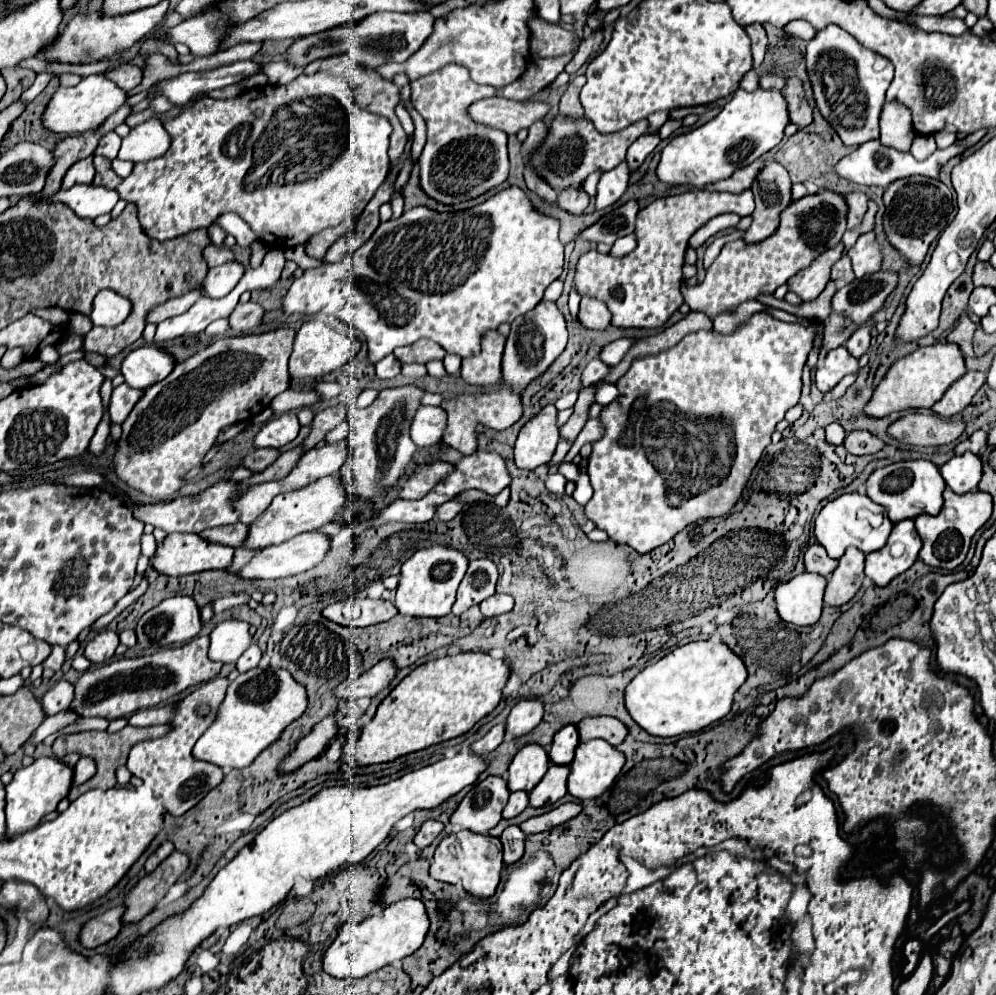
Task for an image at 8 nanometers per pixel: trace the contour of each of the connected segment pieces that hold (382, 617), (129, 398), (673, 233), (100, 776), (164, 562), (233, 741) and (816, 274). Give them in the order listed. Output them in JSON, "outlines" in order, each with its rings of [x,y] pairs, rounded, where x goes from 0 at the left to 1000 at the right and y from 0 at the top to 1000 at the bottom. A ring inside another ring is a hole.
{"outlines":[[[[355,601],[351,605],[337,605],[323,613],[323,617],[339,627],[359,631],[359,629],[373,629],[388,623],[394,623],[400,613],[390,603],[373,603],[373,601]]],[[[127,385],[121,386],[112,393],[110,402],[110,416],[112,416],[112,424],[122,424],[122,418],[129,418],[133,408],[139,404],[139,400],[143,398],[145,392],[135,392],[129,390]],[[122,414],[122,416],[118,416]]],[[[693,191],[681,197],[669,197],[661,199],[649,209],[641,213],[639,219],[639,241],[641,247],[629,255],[627,259],[614,259],[610,255],[602,255],[598,251],[588,253],[582,257],[578,265],[578,275],[576,275],[576,289],[582,297],[594,297],[598,302],[608,304],[610,312],[614,316],[615,328],[620,330],[663,330],[671,324],[671,320],[683,310],[685,302],[685,267],[687,267],[687,255],[691,249],[693,237],[705,229],[711,221],[717,217],[737,213],[741,217],[751,217],[757,213],[757,197],[753,191],[747,191],[743,195],[733,195],[733,193],[709,193],[709,191]]],[[[165,728],[165,730],[149,730],[149,732],[135,732],[135,730],[127,730],[122,732],[120,736],[116,738],[108,738],[108,736],[98,736],[98,734],[88,734],[88,736],[76,736],[76,738],[64,738],[64,740],[58,740],[54,750],[52,750],[52,756],[56,760],[66,760],[70,756],[78,756],[80,760],[88,760],[96,766],[98,770],[98,776],[88,784],[84,786],[82,790],[78,792],[72,792],[70,794],[70,804],[76,804],[80,798],[88,796],[88,794],[94,794],[94,792],[112,792],[116,788],[116,782],[114,782],[114,774],[116,770],[120,768],[127,768],[127,762],[129,762],[129,756],[135,748],[139,746],[145,746],[145,744],[155,744],[155,742],[161,742],[161,740],[167,740],[169,736],[173,734],[171,728]]],[[[169,537],[153,561],[161,577],[185,579],[203,573],[229,571],[235,563],[235,551],[227,547],[209,547],[201,537]]],[[[255,671],[241,677],[227,695],[217,726],[199,742],[195,762],[219,768],[223,772],[247,772],[257,760],[275,748],[277,742],[299,724],[309,712],[309,697],[301,685],[285,671]]],[[[845,245],[829,251],[813,265],[813,269],[801,273],[791,281],[791,291],[801,295],[807,304],[821,299],[833,281],[833,269],[837,267],[837,263],[843,261],[843,257],[845,257]]]]}

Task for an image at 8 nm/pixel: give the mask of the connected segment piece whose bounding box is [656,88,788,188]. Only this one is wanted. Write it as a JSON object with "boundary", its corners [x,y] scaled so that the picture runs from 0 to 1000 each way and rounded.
{"boundary":[[[743,88],[719,119],[703,129],[681,135],[671,143],[665,151],[659,177],[667,185],[691,185],[697,189],[707,189],[709,185],[733,179],[739,171],[755,165],[765,155],[775,151],[787,139],[789,125],[791,109],[781,90],[761,88],[759,92],[749,92]]]}

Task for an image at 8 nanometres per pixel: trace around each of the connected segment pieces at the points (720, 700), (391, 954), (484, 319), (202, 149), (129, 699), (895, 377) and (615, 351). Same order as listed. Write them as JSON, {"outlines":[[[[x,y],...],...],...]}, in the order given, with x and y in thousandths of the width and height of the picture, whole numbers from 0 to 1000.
{"outlines":[[[[719,641],[713,643],[701,643],[693,645],[687,649],[677,651],[673,657],[669,657],[665,663],[659,667],[647,671],[629,691],[629,712],[633,720],[653,738],[657,740],[683,740],[683,738],[693,738],[693,736],[703,736],[715,726],[727,722],[737,708],[737,697],[741,691],[749,685],[751,673],[749,667],[745,665],[743,659],[737,659],[737,655]]],[[[408,903],[408,905],[396,907],[388,911],[384,919],[371,921],[361,929],[349,927],[325,959],[325,977],[329,977],[335,983],[369,981],[390,971],[396,965],[404,965],[416,959],[424,951],[430,939],[430,933],[432,933],[432,923],[430,923],[430,917],[424,905]]],[[[510,187],[502,193],[498,193],[496,197],[492,197],[488,203],[484,203],[476,209],[470,209],[470,211],[462,211],[462,213],[438,213],[428,207],[418,207],[418,209],[406,213],[400,221],[384,223],[378,229],[378,233],[373,235],[373,239],[363,249],[359,249],[353,257],[349,257],[337,265],[323,265],[319,269],[307,271],[299,281],[293,283],[287,297],[283,297],[283,314],[285,316],[305,316],[305,318],[315,318],[315,316],[325,314],[329,318],[337,318],[337,320],[349,324],[351,328],[355,328],[359,334],[363,334],[367,338],[369,360],[373,366],[378,366],[380,362],[390,358],[396,350],[416,346],[422,340],[432,340],[432,342],[440,344],[448,354],[460,356],[464,360],[478,358],[482,354],[482,342],[484,342],[486,334],[498,332],[504,324],[514,324],[518,318],[534,312],[544,302],[550,285],[564,275],[566,245],[560,241],[560,229],[562,229],[562,223],[556,217],[540,213],[534,207],[530,195],[526,191],[522,191],[520,187]]],[[[319,72],[319,74],[313,74],[313,76],[301,74],[299,78],[295,78],[293,82],[285,84],[285,86],[255,88],[255,90],[247,90],[247,92],[239,94],[237,98],[227,98],[227,101],[203,98],[191,111],[185,111],[179,119],[165,123],[165,129],[173,137],[171,151],[161,159],[137,165],[133,175],[129,179],[124,179],[122,185],[116,189],[122,201],[135,203],[139,207],[139,219],[141,219],[141,225],[143,225],[145,233],[149,237],[157,239],[157,241],[163,241],[163,243],[171,241],[171,239],[177,239],[177,237],[183,237],[183,235],[187,235],[191,231],[197,231],[197,229],[209,229],[221,215],[235,213],[271,249],[287,251],[291,247],[307,245],[315,235],[323,233],[325,229],[339,227],[349,217],[361,215],[365,211],[365,207],[369,205],[369,201],[376,197],[378,189],[382,189],[382,185],[388,181],[388,177],[392,173],[392,161],[390,161],[390,137],[394,133],[392,123],[388,119],[380,117],[380,115],[373,115],[373,113],[357,107],[349,82],[343,76],[333,76],[333,74],[325,74],[325,72]]],[[[197,639],[181,651],[160,652],[157,657],[141,661],[120,661],[104,669],[86,673],[76,685],[76,697],[70,708],[80,720],[100,720],[108,724],[129,722],[139,714],[167,708],[167,704],[185,693],[209,685],[221,677],[223,665],[209,661],[209,639]]],[[[940,344],[936,348],[922,350],[920,354],[896,366],[892,376],[886,380],[884,388],[878,392],[878,398],[869,406],[867,414],[871,418],[884,420],[884,418],[892,418],[894,414],[912,412],[912,410],[936,410],[948,398],[952,388],[956,388],[968,376],[970,376],[970,366],[962,346]]],[[[622,340],[614,346],[608,346],[604,352],[602,352],[602,362],[608,364],[610,368],[618,368],[627,356],[641,344],[641,340]]]]}

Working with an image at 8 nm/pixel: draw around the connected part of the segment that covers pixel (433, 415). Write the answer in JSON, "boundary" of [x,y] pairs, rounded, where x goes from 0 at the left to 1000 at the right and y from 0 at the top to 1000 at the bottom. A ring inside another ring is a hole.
{"boundary":[[[424,408],[418,414],[414,432],[412,432],[416,446],[422,450],[428,450],[428,448],[444,444],[448,420],[450,420],[450,416],[446,414],[444,408]]]}

